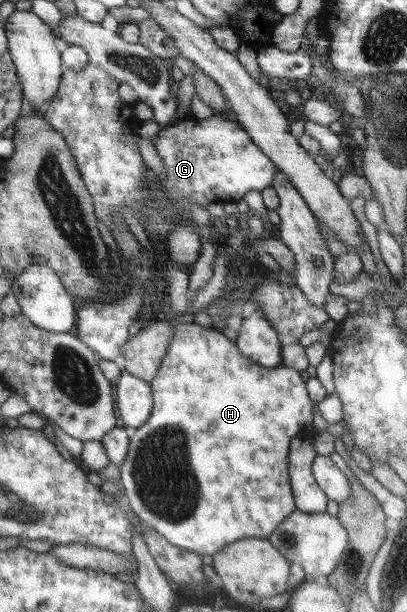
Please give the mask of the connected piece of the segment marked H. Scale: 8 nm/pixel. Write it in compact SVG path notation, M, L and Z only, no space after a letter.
M175 320L175 337L171 341L168 355L164 357L157 376L149 382L153 390L153 411L146 425L136 428L131 436L129 448L124 461L118 465L120 471L119 483L124 489L124 495L129 509L150 527L158 530L169 542L182 549L204 555L214 555L219 549L242 538L267 537L282 521L297 509L289 482L288 460L289 449L293 437L301 431L313 428L312 407L315 401L310 399L304 379L299 371L291 367L279 365L267 368L258 365L241 354L237 344L224 336L221 330L206 325L193 323L180 324Z

